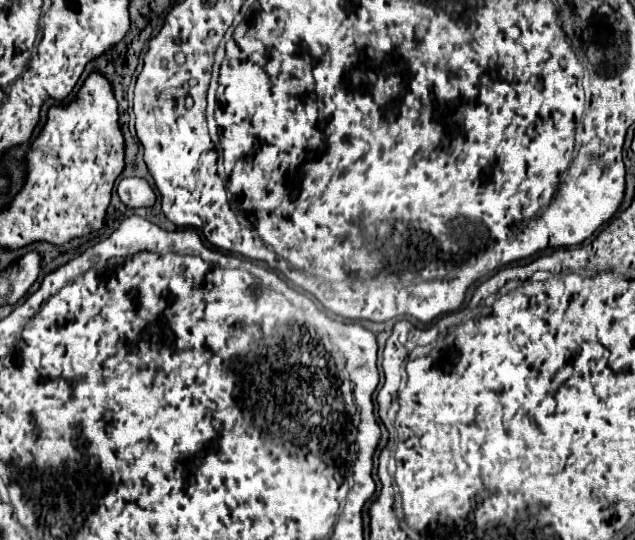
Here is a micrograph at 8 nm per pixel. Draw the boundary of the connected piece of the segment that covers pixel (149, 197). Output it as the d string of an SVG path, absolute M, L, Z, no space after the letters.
M124 178L118 184L118 196L128 208L150 208L156 200L154 190L144 178Z

